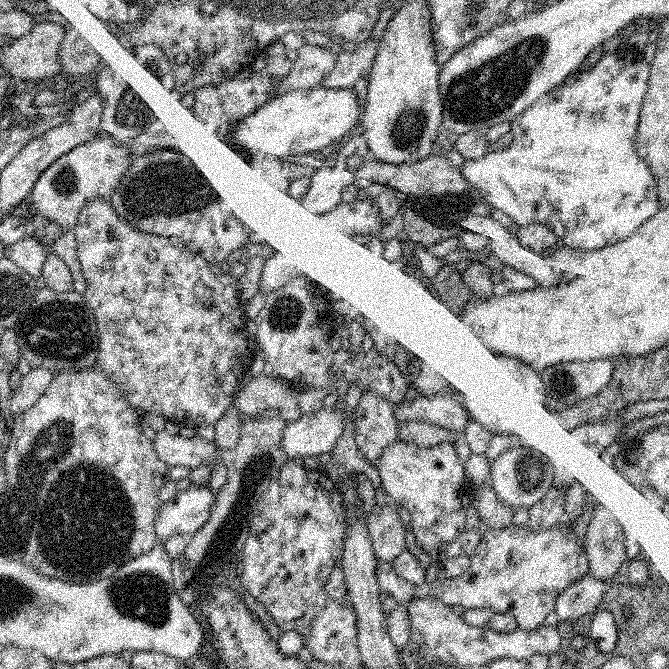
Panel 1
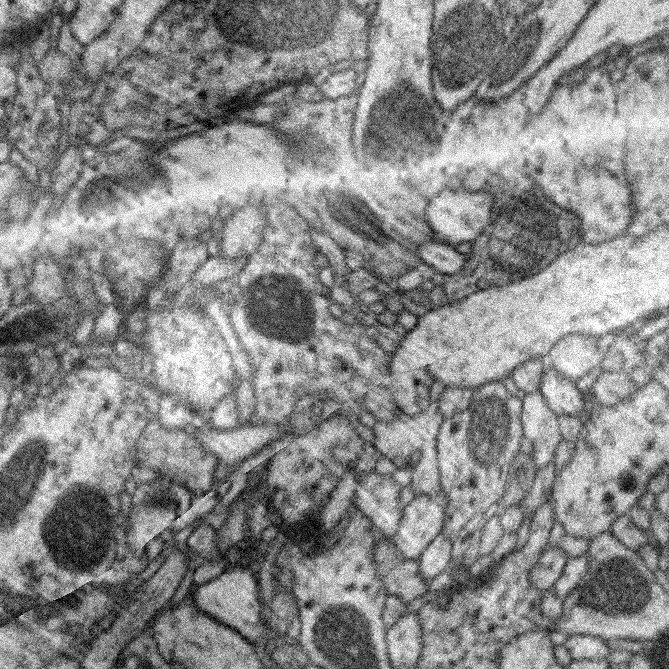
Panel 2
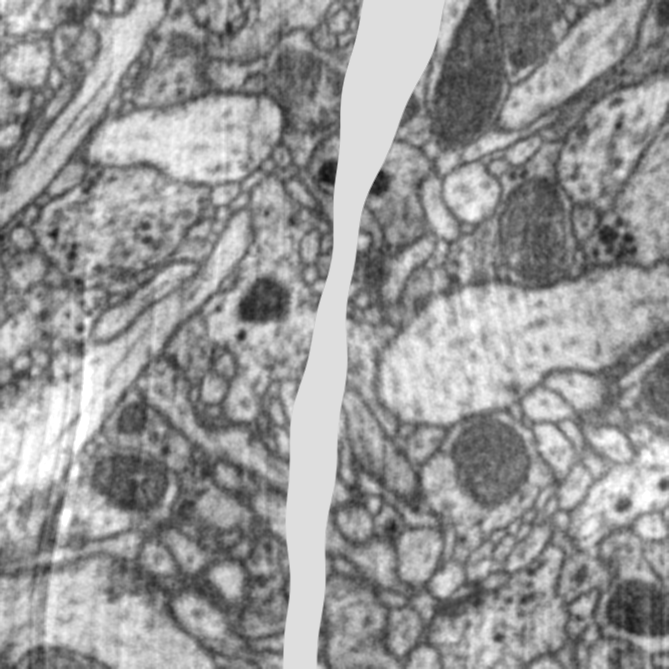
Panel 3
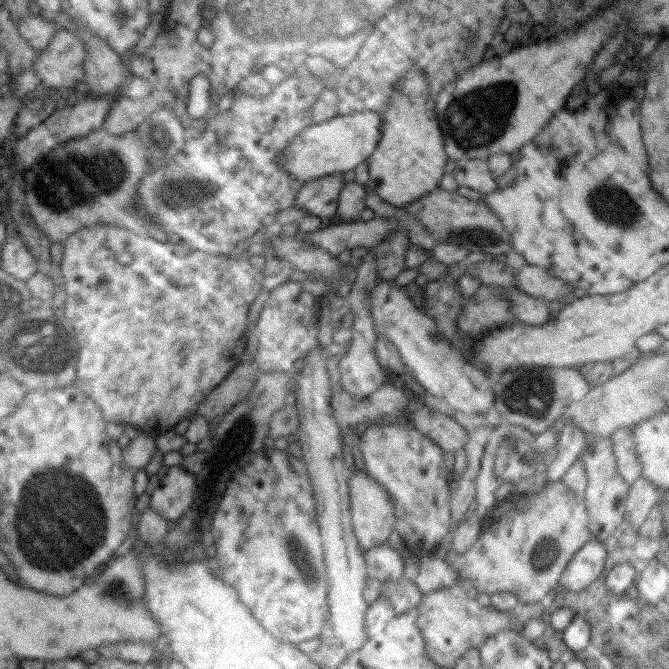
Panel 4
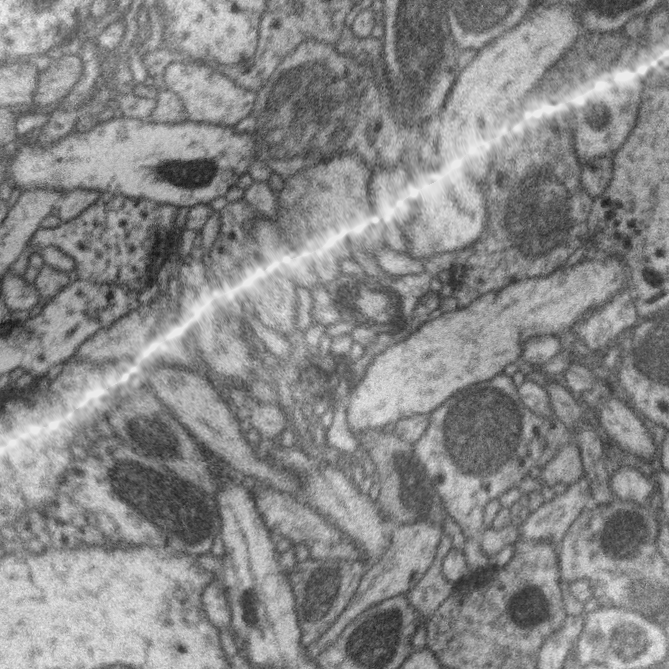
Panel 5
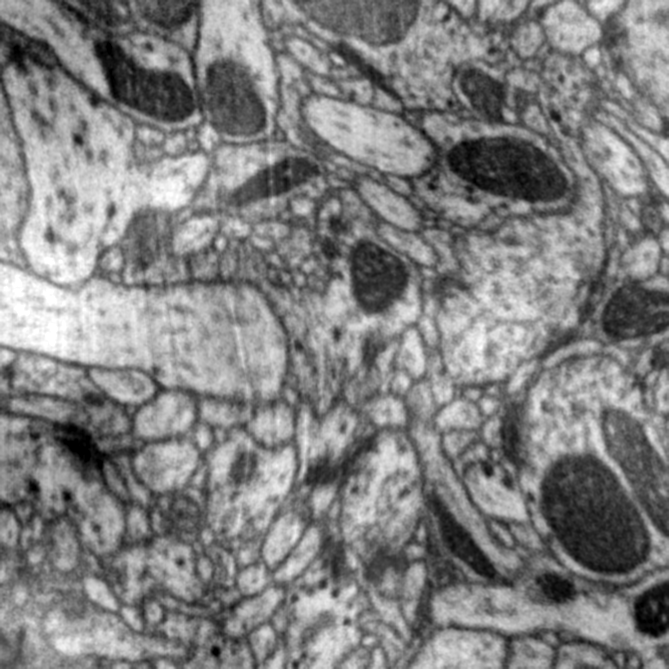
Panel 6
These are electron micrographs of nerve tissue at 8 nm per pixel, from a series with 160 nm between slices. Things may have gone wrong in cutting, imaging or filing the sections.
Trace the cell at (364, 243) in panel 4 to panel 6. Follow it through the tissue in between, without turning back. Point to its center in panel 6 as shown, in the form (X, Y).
(407, 243)

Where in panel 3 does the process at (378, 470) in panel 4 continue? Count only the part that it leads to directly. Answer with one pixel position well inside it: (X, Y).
(487, 475)

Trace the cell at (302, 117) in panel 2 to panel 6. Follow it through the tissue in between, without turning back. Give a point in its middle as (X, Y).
(293, 86)

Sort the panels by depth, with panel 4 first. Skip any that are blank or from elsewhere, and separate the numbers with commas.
4, 1, 6, 2, 3, 5

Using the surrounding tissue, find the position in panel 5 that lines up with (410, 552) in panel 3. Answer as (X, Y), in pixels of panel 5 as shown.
(405, 537)

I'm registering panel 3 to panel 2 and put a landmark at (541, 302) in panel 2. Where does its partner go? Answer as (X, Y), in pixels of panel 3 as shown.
(558, 316)

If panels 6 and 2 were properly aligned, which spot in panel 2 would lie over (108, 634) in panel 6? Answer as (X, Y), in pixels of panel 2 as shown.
(575, 603)

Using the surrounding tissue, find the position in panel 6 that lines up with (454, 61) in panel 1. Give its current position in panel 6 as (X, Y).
(187, 49)

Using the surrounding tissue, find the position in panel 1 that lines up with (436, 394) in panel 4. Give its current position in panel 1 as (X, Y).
(445, 408)

